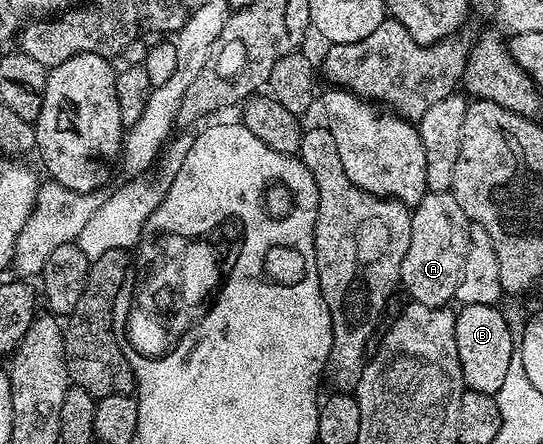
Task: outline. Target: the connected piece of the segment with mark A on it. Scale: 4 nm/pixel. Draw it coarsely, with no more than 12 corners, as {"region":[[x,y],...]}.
{"region":[[452,192],[414,206],[401,285],[416,304],[456,298],[470,228]]}

